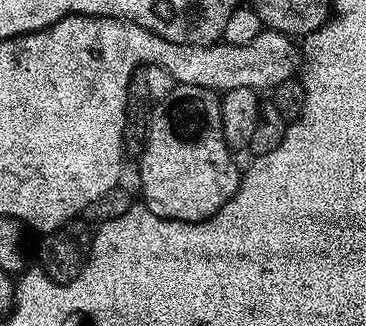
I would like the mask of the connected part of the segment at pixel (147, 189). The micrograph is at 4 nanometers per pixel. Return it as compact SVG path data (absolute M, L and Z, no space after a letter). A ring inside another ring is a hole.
M177 83L176 88L170 90L170 94L166 94L166 98L155 101L152 110L152 121L149 124L144 150L138 156L138 161L140 161L140 192L144 195L141 196L143 203L147 204L151 212L167 220L181 220L182 222L190 222L191 224L196 224L199 220L209 220L215 212L222 210L222 206L226 206L226 202L230 202L230 198L234 198L234 194L240 189L242 168L241 165L236 165L236 160L232 156L235 156L233 149L229 148L222 132L222 106L220 105L220 96L202 86Z

